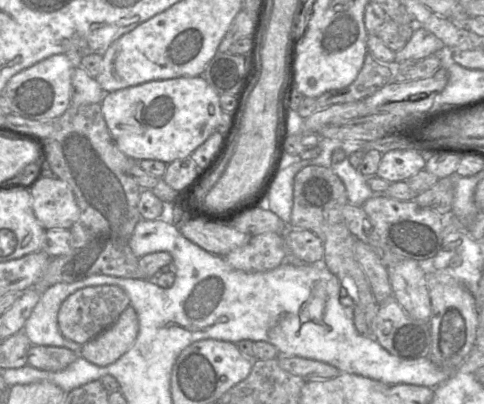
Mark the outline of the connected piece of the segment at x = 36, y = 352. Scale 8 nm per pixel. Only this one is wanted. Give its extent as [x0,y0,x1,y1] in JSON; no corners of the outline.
[27,345,79,372]

